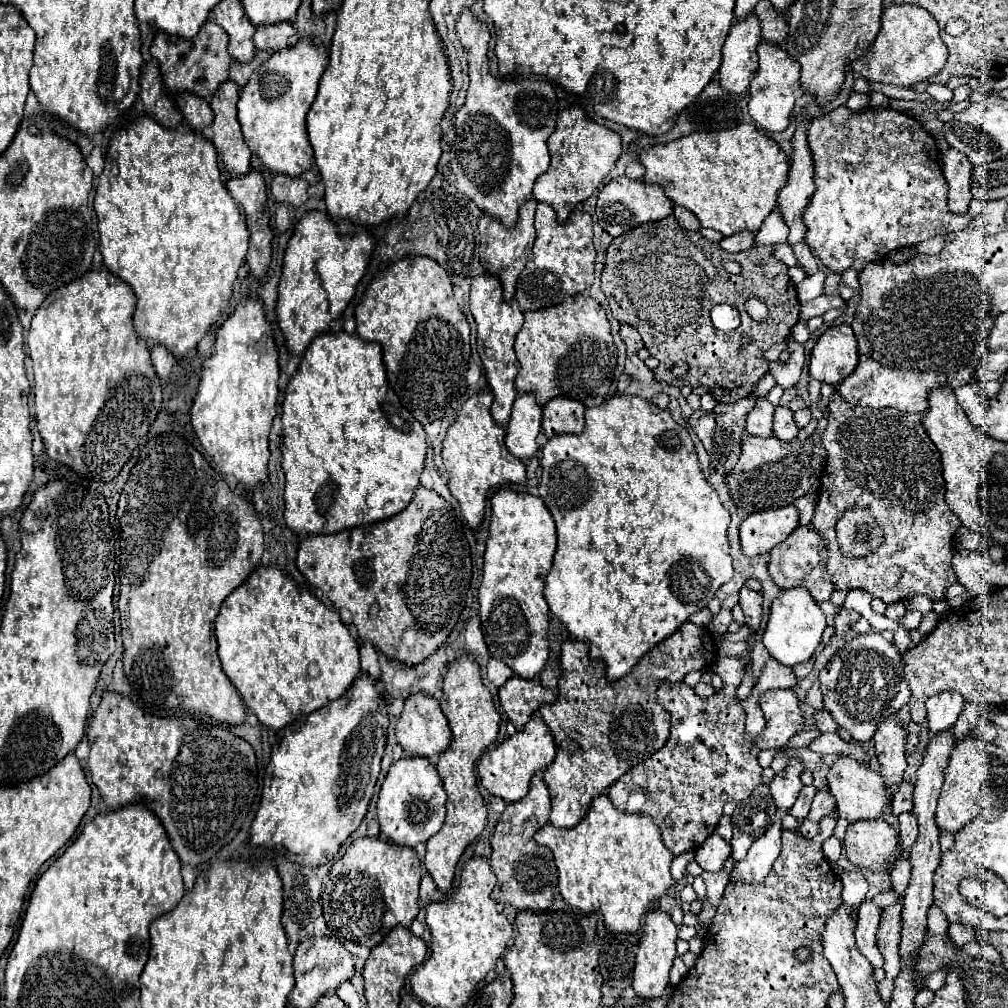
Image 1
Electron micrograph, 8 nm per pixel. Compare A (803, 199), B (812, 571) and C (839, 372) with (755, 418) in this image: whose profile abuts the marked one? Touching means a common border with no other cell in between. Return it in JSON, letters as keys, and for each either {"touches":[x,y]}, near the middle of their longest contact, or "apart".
{"A":"apart","B":"apart","C":"apart"}

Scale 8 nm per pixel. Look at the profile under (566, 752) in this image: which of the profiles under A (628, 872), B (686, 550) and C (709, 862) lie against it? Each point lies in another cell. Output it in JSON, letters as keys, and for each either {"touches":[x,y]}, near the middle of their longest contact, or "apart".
{"A":{"touches":[581,818]},"B":{"touches":[634,665]},"C":"apart"}

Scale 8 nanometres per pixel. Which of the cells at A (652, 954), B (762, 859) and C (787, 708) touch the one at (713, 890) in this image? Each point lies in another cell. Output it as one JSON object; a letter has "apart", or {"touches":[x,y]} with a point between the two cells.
{"A":"apart","B":{"touches":[732,871]},"C":"apart"}

